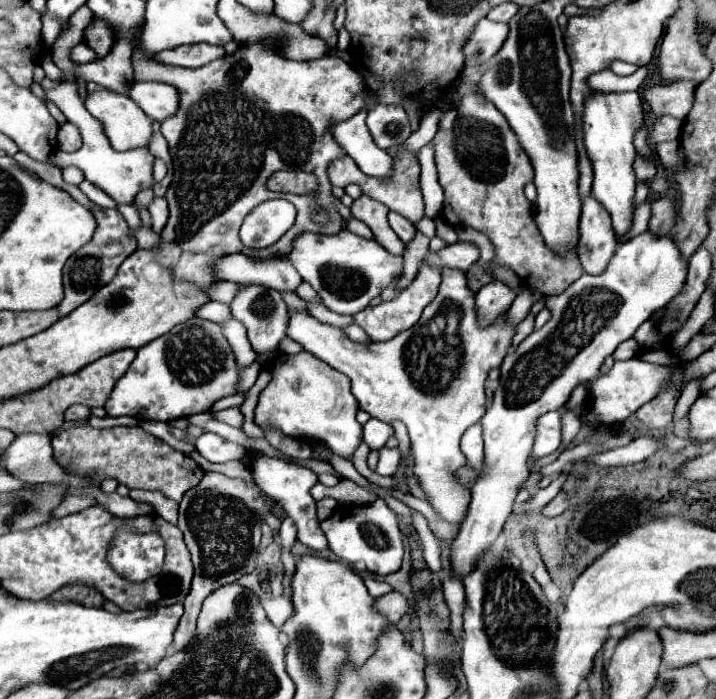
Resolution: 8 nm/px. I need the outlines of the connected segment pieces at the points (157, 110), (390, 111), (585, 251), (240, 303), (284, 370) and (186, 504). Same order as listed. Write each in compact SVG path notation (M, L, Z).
M138 81L132 85L128 95L152 121L158 123L174 115L180 105L178 89L174 85L158 83L158 81Z
M384 103L374 105L368 111L366 125L368 125L368 129L370 129L374 141L380 149L400 145L412 133L408 113L400 103L396 103L396 105L384 105Z
M586 197L582 203L580 215L580 241L578 241L578 257L586 273L598 275L604 273L618 241L614 241L614 229L610 227L610 215L594 203L592 197Z
M246 285L238 293L238 299L234 299L234 303L230 303L230 309L232 309L232 315L246 327L248 341L250 341L252 349L256 351L256 355L278 351L280 341L286 337L288 323L290 323L290 313L282 299L282 293L270 291L270 289L258 287L258 285Z
M306 351L282 355L272 371L272 381L258 397L254 423L262 429L276 429L286 437L310 445L326 445L340 457L352 455L362 439L362 425L356 421L358 401L350 395L350 381L346 375L334 371Z
M204 473L204 479L198 483L198 487L192 487L184 493L176 525L184 533L184 543L194 565L194 579L192 589L184 601L184 615L180 617L180 623L176 627L174 641L168 647L172 651L168 653L180 651L182 647L186 647L186 643L190 643L202 601L214 589L234 583L246 573L254 571L260 547L260 525L266 513L272 511L274 503L276 501L266 497L258 487L250 487L244 479L232 479L222 473Z

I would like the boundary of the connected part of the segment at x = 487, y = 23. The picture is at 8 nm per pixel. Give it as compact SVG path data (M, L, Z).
M482 19L474 27L470 39L466 41L466 47L464 47L466 65L486 63L490 57L494 57L498 53L498 49L506 41L506 37L508 37L506 23L494 23L490 19Z

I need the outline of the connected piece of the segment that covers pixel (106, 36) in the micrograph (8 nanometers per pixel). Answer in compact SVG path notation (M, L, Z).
M94 19L94 23L86 29L86 45L90 45L98 57L104 57L110 47L114 45L114 35L110 31L110 27L98 19Z

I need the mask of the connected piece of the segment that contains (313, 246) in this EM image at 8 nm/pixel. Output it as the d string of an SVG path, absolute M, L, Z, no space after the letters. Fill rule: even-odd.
M350 231L336 235L302 233L294 239L286 259L296 267L300 277L312 285L330 311L340 315L354 315L368 307L396 277L402 275L402 257L388 253L378 241L362 239Z

